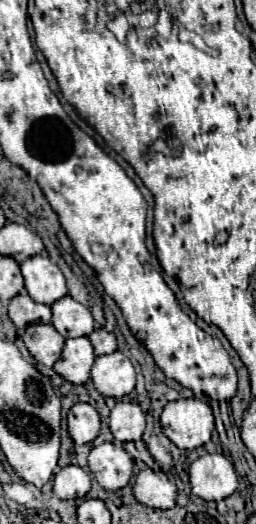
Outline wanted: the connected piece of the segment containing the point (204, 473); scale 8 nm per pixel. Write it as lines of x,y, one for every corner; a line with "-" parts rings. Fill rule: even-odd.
204,454
188,468
192,494
220,502
236,492
238,478
234,466
222,454

